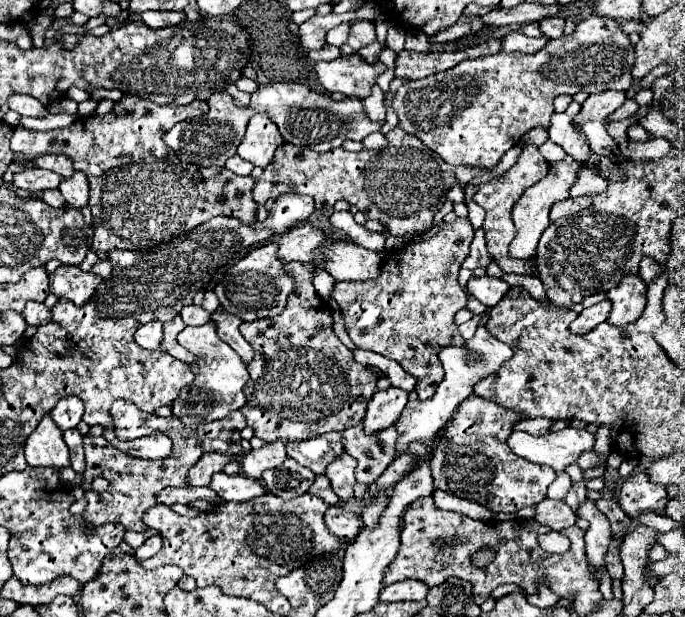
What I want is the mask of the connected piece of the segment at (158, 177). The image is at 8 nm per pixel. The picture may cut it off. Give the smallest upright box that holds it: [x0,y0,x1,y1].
[12,95,256,251]

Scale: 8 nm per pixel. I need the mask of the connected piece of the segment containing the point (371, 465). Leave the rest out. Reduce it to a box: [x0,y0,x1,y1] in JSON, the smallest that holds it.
[344,423,396,485]

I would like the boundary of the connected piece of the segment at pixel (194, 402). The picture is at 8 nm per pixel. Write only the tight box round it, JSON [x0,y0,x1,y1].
[172,321,248,425]

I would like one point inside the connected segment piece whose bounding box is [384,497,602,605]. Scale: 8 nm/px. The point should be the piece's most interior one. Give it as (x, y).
(420, 557)

